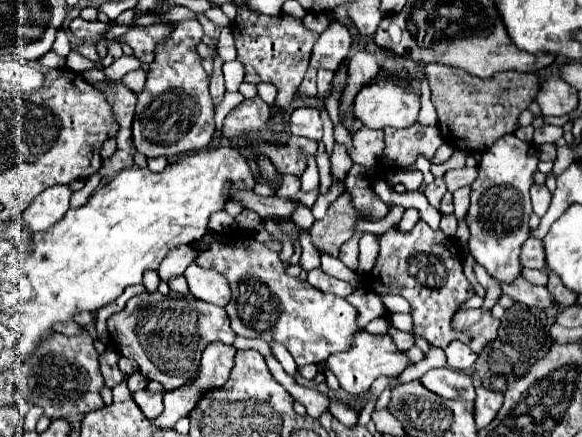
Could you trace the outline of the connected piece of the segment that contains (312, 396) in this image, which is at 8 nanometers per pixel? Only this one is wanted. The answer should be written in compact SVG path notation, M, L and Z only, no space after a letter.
M236 337L234 347L236 349L260 351L260 355L264 355L264 359L266 359L266 363L270 367L270 373L276 377L276 381L288 389L288 393L294 397L294 401L298 401L298 403L302 403L306 407L310 417L320 417L320 413L328 409L328 397L318 393L316 389L308 389L308 387L298 385L290 375L286 375L286 371L282 369L280 361L274 357L272 349L268 345L264 345L264 341L248 341L248 339Z

